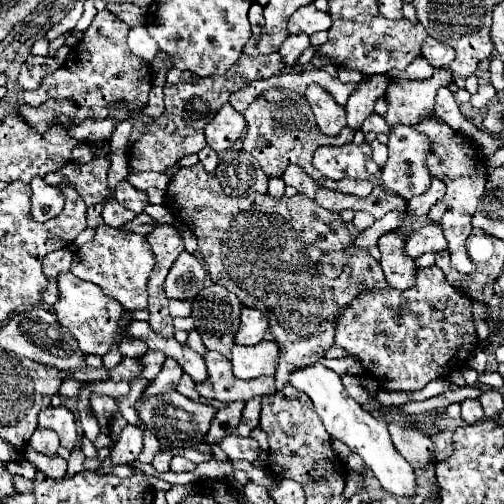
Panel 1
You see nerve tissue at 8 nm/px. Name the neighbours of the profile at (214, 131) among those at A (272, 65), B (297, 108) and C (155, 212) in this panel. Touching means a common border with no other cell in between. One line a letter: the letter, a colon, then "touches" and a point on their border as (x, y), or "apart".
A: touches (209, 122)
B: touches (245, 122)
C: apart

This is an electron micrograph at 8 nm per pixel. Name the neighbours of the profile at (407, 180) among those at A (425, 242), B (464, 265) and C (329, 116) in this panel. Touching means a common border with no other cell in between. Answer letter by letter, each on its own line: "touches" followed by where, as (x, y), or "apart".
A: apart
B: touches (429, 150)
C: apart

